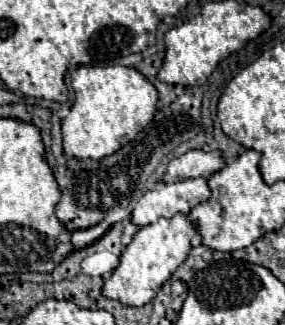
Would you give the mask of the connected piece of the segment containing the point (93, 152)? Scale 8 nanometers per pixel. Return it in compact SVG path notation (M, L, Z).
M80 66L72 72L72 86L74 86L76 100L70 108L70 114L62 120L62 136L64 136L64 154L66 156L92 158L92 160L106 158L106 156L118 152L130 140L134 140L136 134L140 130L144 130L154 118L158 90L136 68L128 68L128 66Z

